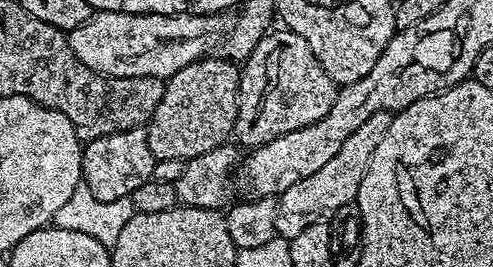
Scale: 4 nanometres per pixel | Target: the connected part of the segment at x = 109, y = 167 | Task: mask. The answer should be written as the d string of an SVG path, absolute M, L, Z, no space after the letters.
M146 127L130 128L124 132L102 136L86 141L83 149L82 183L87 184L89 190L93 190L93 198L113 202L117 198L130 197L133 190L137 190L137 186L152 183L155 162L153 150L149 150Z

